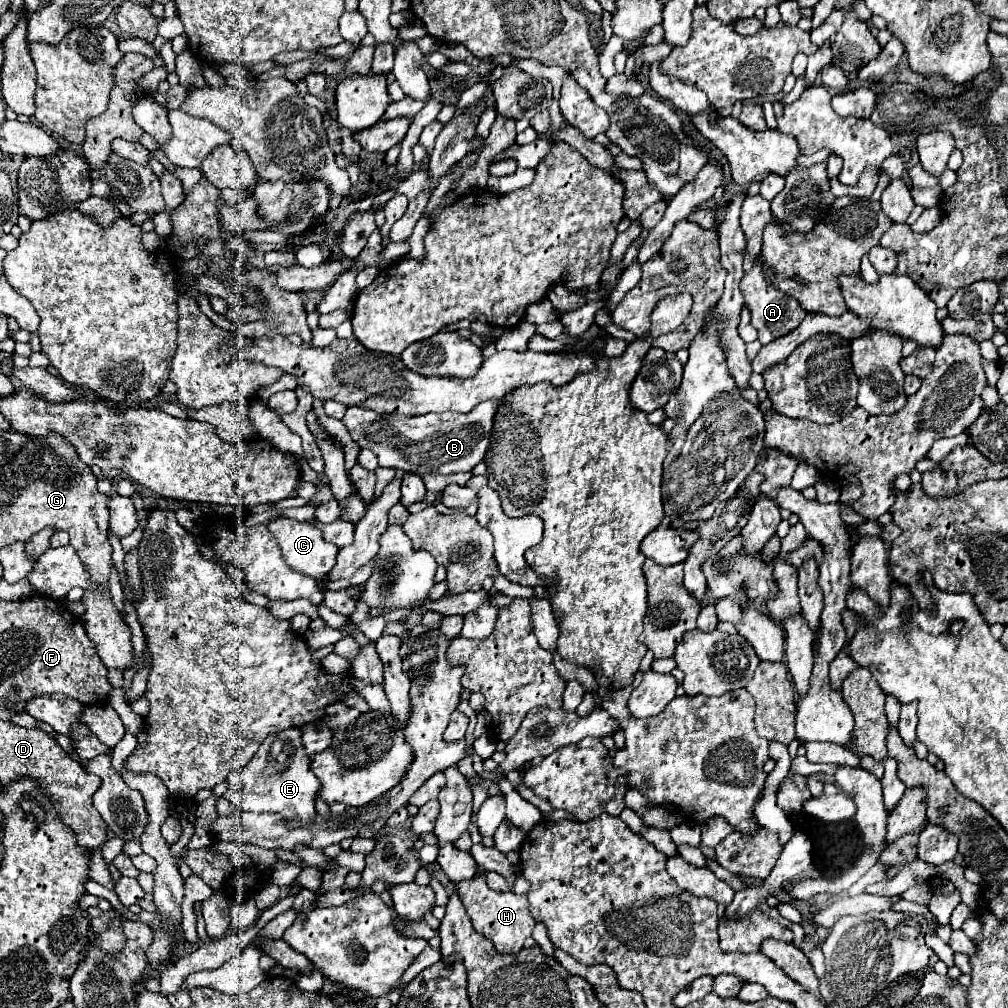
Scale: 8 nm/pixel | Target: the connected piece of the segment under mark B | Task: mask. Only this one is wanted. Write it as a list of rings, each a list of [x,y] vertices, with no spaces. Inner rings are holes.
[[[496,402],[478,404],[472,412],[442,412],[424,416],[406,414],[378,414],[368,408],[350,406],[342,418],[344,426],[350,430],[352,440],[360,448],[368,448],[378,456],[378,466],[396,468],[414,474],[452,474],[470,472],[482,458],[490,442],[492,424],[496,414]],[[412,456],[414,460],[410,460]]]

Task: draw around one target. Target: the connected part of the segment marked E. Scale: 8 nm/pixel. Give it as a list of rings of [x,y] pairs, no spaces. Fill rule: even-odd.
[[[288,728],[284,732],[278,732],[276,736],[268,736],[260,744],[250,764],[240,770],[234,770],[226,782],[230,786],[226,798],[238,810],[278,812],[288,818],[288,828],[306,828],[316,816],[314,798],[320,790],[320,782],[310,770],[310,758],[304,750],[298,728]]]

